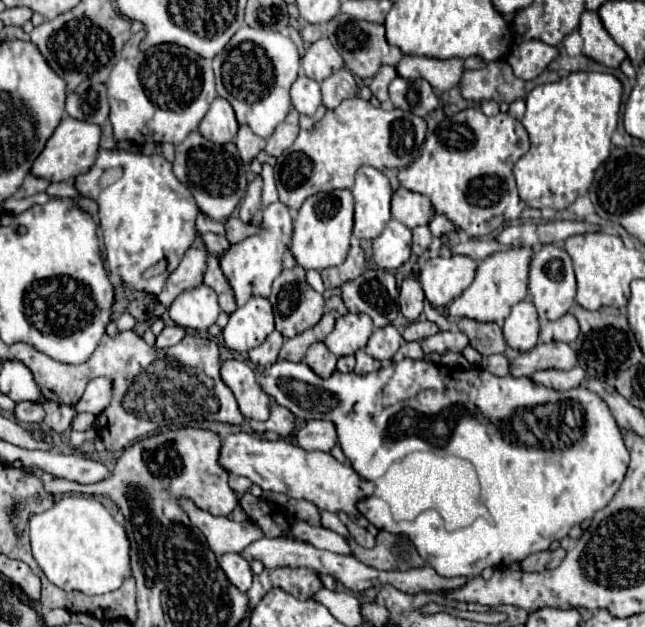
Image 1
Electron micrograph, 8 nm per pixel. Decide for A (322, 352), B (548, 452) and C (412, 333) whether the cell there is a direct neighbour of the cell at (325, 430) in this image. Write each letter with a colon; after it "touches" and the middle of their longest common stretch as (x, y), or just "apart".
A: apart
B: touches (326, 420)
C: apart

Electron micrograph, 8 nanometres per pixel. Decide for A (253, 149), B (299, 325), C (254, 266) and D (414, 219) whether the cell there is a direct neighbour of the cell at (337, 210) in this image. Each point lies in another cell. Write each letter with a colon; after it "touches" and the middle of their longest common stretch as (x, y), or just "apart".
A: apart
B: touches (301, 267)
C: touches (292, 231)
D: apart

